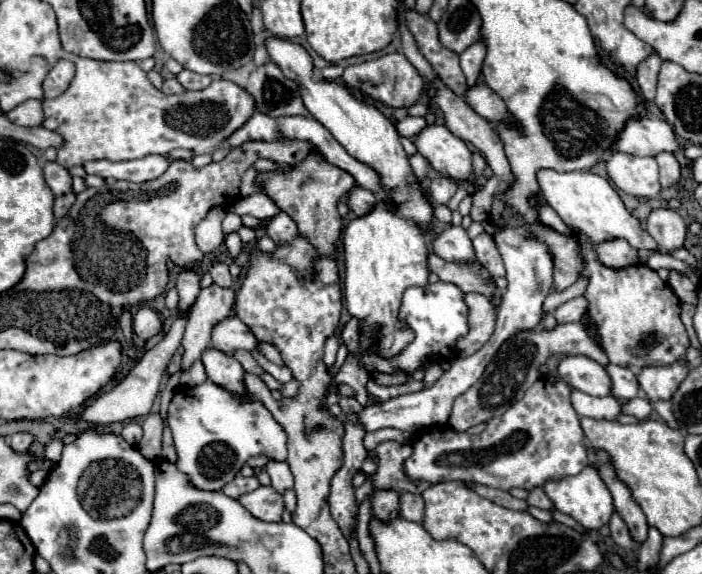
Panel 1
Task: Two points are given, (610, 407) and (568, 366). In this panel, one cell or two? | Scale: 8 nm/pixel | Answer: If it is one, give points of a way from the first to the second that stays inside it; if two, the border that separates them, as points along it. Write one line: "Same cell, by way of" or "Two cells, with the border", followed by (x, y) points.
Two cells, with the border (572, 390), (576, 389), (582, 391), (583, 393), (587, 393), (587, 395), (592, 395), (595, 397), (604, 397), (611, 394)

